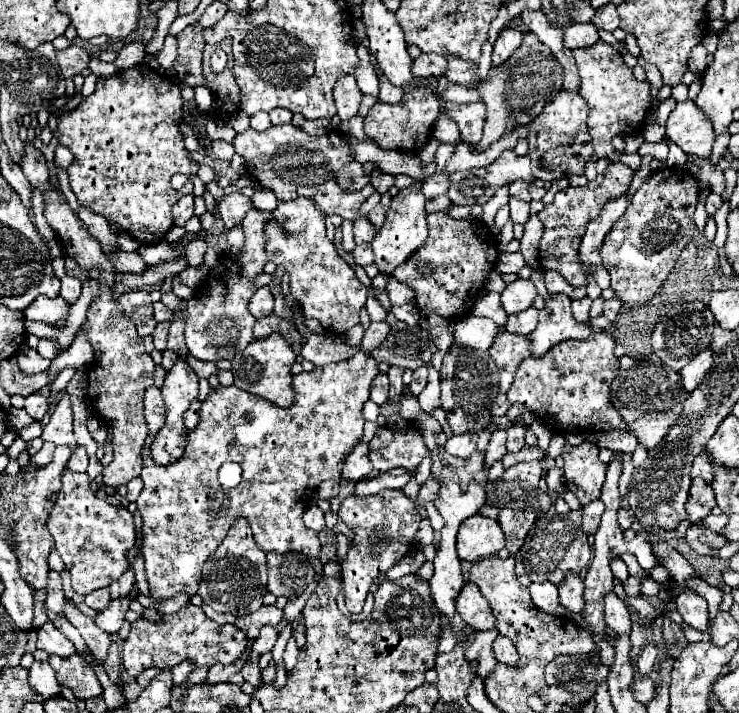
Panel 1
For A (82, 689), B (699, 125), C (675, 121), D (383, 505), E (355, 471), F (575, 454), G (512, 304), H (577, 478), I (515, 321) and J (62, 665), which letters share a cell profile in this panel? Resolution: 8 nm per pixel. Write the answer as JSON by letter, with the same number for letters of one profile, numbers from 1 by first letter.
{"A":1,"B":2,"C":2,"D":3,"E":4,"F":5,"G":6,"H":5,"I":7,"J":1}

